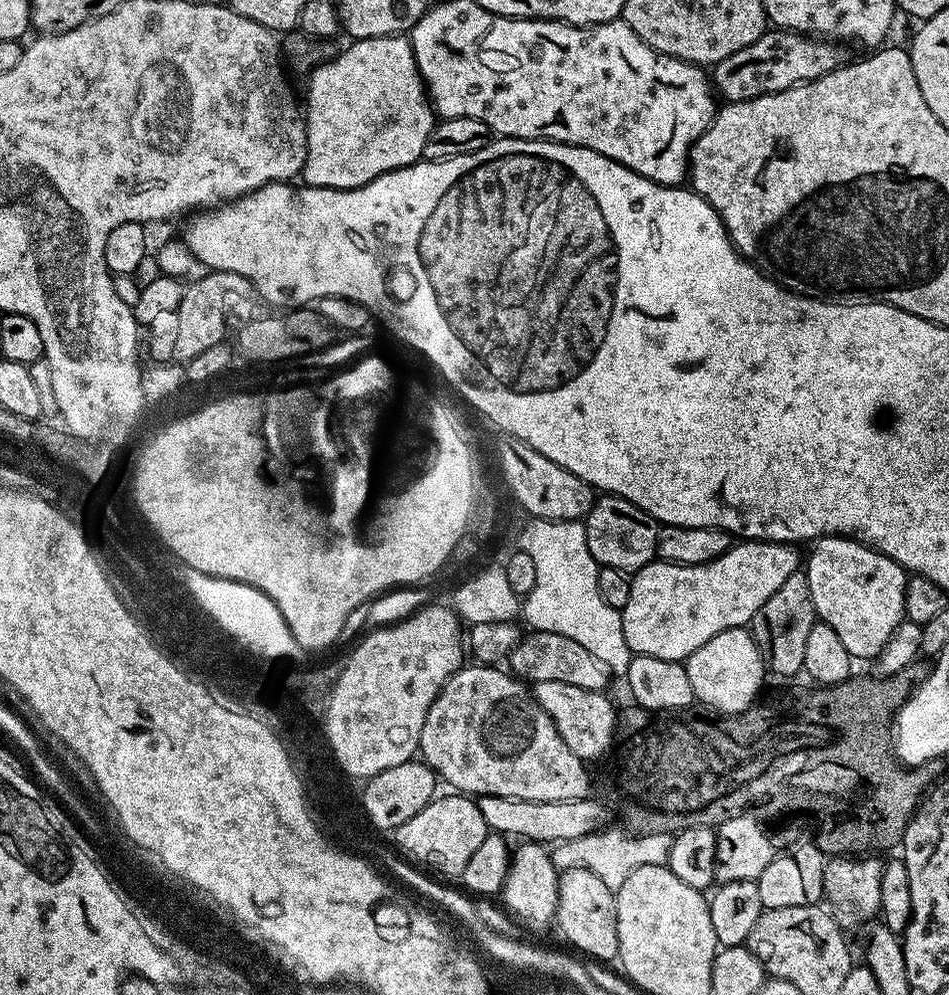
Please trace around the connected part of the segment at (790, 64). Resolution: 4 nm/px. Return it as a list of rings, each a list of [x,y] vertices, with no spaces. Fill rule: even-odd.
[[[768,30],[758,42],[750,42],[746,50],[722,58],[711,69],[710,79],[715,95],[724,102],[753,100],[766,94],[781,92],[795,84],[805,84],[808,80],[822,78],[843,64],[849,63],[850,56],[843,43],[828,38],[817,38],[812,34],[791,30]]]

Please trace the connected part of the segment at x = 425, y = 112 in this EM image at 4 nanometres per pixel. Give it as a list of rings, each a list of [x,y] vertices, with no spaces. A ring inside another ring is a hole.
[[[407,35],[402,36],[380,36],[376,40],[357,40],[351,45],[353,48],[349,50],[348,56],[352,60],[356,60],[356,72],[324,72],[328,70],[317,70],[311,73],[310,80],[312,80],[312,97],[308,100],[308,112],[303,113],[304,125],[306,126],[306,162],[304,163],[304,170],[302,173],[302,180],[307,187],[310,188],[361,188],[362,185],[368,184],[374,178],[378,178],[384,172],[393,172],[399,168],[404,168],[407,164],[415,164],[424,155],[424,147],[426,146],[426,138],[430,138],[432,129],[434,127],[434,109],[429,103],[428,90],[424,86],[424,79],[420,77],[420,71],[416,65],[416,59],[414,58],[414,50],[412,49],[411,39]]]

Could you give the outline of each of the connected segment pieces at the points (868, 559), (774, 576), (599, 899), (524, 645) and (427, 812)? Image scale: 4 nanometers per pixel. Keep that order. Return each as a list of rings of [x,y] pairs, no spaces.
[[[822,536],[811,548],[812,553],[806,556],[806,571],[817,617],[838,634],[842,646],[853,658],[871,661],[904,620],[904,591],[908,581],[904,567],[847,536]]]
[[[744,540],[743,542],[733,543],[728,551],[723,552],[716,560],[711,560],[705,564],[667,564],[662,559],[655,559],[651,564],[642,566],[631,577],[632,585],[630,586],[630,598],[626,602],[626,606],[620,609],[620,617],[622,618],[622,634],[626,634],[626,646],[630,646],[630,650],[637,656],[649,656],[650,658],[666,658],[667,660],[687,661],[690,654],[694,654],[694,650],[698,650],[698,646],[706,646],[706,642],[710,642],[710,638],[714,638],[714,634],[722,634],[722,630],[730,630],[731,628],[743,628],[751,625],[754,614],[758,614],[758,610],[762,610],[762,606],[766,606],[767,600],[773,596],[782,586],[782,582],[786,582],[786,578],[790,578],[790,574],[794,574],[801,567],[802,552],[799,547],[783,544],[782,542],[770,542],[769,540]]]
[[[573,866],[560,872],[558,884],[558,906],[556,907],[555,927],[560,927],[560,932],[576,948],[585,952],[585,957],[593,961],[612,962],[617,959],[620,943],[616,929],[616,897],[614,892],[606,888],[602,879],[583,866]]]
[[[535,630],[521,635],[519,642],[506,661],[511,675],[524,682],[537,684],[538,682],[570,682],[570,686],[582,686],[582,690],[594,690],[595,692],[607,689],[610,673],[608,667],[590,650],[585,650],[574,638],[566,638],[566,634],[554,634],[553,632],[538,632]]]
[[[467,794],[448,795],[452,796],[437,795],[425,808],[418,810],[418,814],[410,818],[410,822],[402,822],[402,826],[395,828],[395,847],[405,857],[411,858],[425,869],[433,868],[444,876],[460,878],[466,870],[466,862],[470,862],[474,850],[482,846],[484,839],[490,835],[490,829],[486,826],[486,818],[482,818],[482,810],[478,810],[473,797]]]

